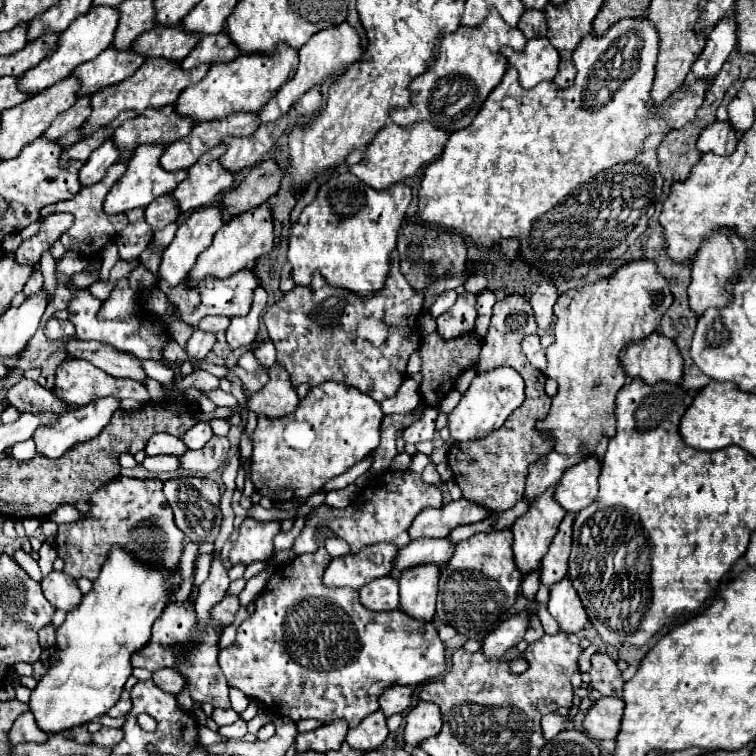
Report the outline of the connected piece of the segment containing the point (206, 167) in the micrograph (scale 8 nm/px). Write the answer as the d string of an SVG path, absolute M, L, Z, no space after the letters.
M223 143L219 147L209 149L209 153L205 153L189 169L187 179L181 181L177 185L177 189L171 193L179 201L181 211L187 211L191 207L211 205L215 201L219 201L221 193L233 185L235 175L231 171L227 171L219 161L225 151L227 149Z

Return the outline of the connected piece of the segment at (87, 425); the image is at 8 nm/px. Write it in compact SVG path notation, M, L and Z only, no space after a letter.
M105 397L77 411L61 413L57 425L51 425L49 429L37 429L37 433L33 435L37 451L45 453L45 457L49 459L59 459L75 443L97 437L117 409L117 397Z

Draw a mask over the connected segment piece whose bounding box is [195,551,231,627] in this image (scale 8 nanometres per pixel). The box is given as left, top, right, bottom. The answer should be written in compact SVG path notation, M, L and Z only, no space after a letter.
M213 551L213 561L209 569L209 577L199 585L199 595L195 599L195 611L199 617L199 627L205 627L209 621L209 609L219 603L229 587L227 569L221 563L221 551Z

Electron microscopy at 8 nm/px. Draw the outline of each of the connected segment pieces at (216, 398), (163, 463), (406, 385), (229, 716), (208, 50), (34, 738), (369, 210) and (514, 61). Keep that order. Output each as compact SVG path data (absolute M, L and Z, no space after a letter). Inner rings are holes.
M213 389L209 393L205 393L217 407L235 407L237 405L237 399L231 395L231 393L225 393L221 389Z
M155 455L155 457L145 457L143 467L153 471L153 473L163 473L163 471L175 471L179 469L179 457L175 455Z
M405 379L401 383L401 389L397 391L395 397L381 402L381 409L384 415L402 414L411 412L421 400L419 395L419 384L413 379ZM415 391L415 393L413 393Z
M215 709L213 715L211 715L211 719L213 719L219 727L223 727L223 725L235 723L235 721L239 719L239 715L237 715L233 709Z
M217 33L217 37L201 37L197 47L181 61L183 69L193 69L199 63L227 63L233 61L241 51L227 37L227 33Z
M31 711L21 714L9 732L11 744L20 742L44 743L47 739L48 735L38 728Z
M339 173L337 177L329 177L325 183L321 183L313 203L309 203L301 211L299 219L291 227L289 263L293 267L295 283L309 285L313 273L319 271L335 287L345 287L349 291L361 293L363 297L377 293L383 287L385 277L389 273L389 253L395 249L397 233L409 203L411 203L411 187L405 183L395 183L379 191L365 185L351 173Z
M547 37L527 41L523 51L503 47L501 53L507 57L509 65L517 67L519 83L525 89L531 89L541 81L551 81L557 75L559 53Z

